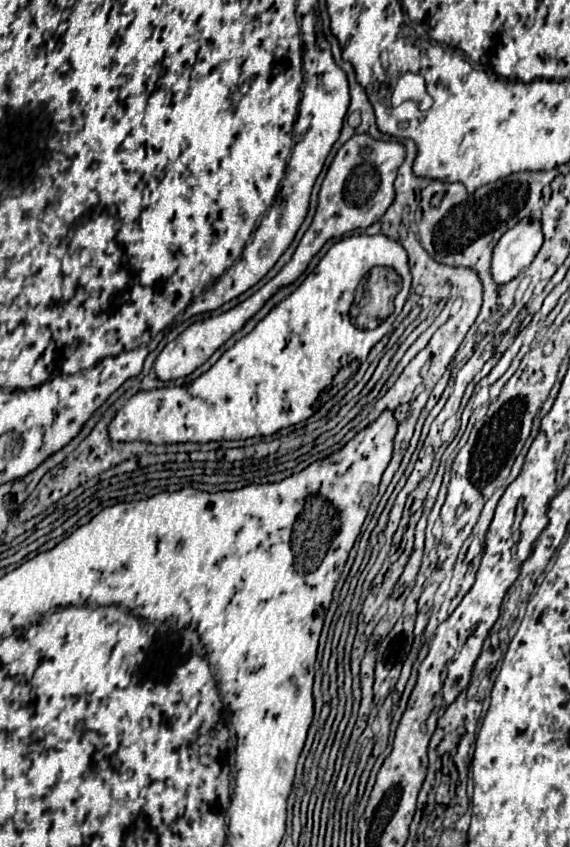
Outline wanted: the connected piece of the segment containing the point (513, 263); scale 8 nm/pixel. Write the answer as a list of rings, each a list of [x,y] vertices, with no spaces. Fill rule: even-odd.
[[[524,219],[506,231],[492,251],[492,279],[498,285],[506,285],[518,277],[540,251],[542,239],[538,219]]]

